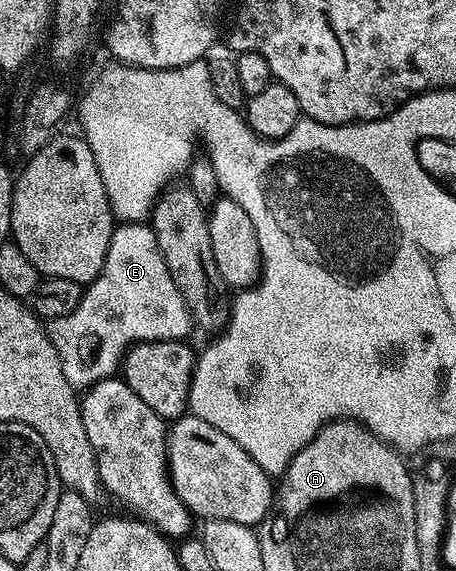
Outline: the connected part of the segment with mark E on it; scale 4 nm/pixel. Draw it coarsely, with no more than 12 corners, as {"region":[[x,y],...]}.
{"region":[[147,223],[116,224],[77,311],[46,326],[77,391],[193,329]]}

